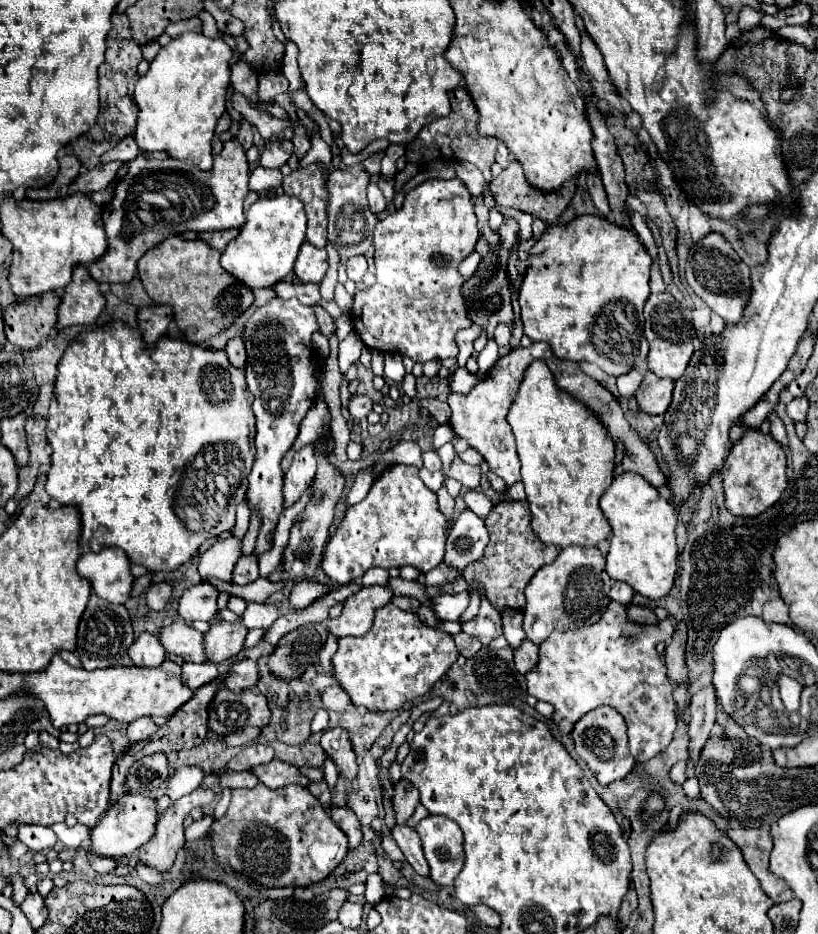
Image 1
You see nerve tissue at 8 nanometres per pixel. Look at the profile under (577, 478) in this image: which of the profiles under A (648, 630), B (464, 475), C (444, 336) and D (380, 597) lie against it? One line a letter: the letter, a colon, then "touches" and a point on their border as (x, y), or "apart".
A: apart
B: apart
C: apart
D: apart

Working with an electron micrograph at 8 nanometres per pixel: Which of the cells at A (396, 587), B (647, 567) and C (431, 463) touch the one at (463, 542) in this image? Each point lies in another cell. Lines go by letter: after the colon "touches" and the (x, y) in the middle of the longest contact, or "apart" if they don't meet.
A: apart
B: apart
C: apart

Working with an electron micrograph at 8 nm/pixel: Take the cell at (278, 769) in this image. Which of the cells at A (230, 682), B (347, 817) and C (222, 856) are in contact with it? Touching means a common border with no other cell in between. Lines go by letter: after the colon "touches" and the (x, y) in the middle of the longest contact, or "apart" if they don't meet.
A: apart
B: apart
C: touches (282, 786)

